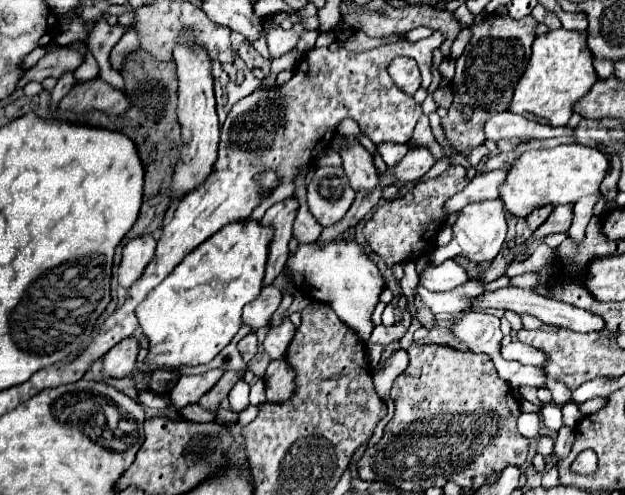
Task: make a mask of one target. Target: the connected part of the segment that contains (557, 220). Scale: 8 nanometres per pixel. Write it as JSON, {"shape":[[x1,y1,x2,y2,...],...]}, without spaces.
{"shape":[[558,205,554,207,552,215,534,231,532,239,526,241,526,247,530,247,532,243,538,243,540,239,544,239,546,235,552,233,568,233,570,225,572,225,572,217,574,217,574,205]]}

